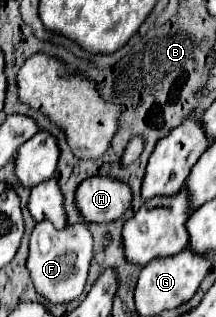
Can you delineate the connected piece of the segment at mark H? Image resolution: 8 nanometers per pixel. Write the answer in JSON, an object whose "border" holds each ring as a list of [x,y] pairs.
{"border":[[[91,177],[75,191],[75,207],[85,221],[109,223],[119,219],[131,203],[127,183],[109,177]]]}

